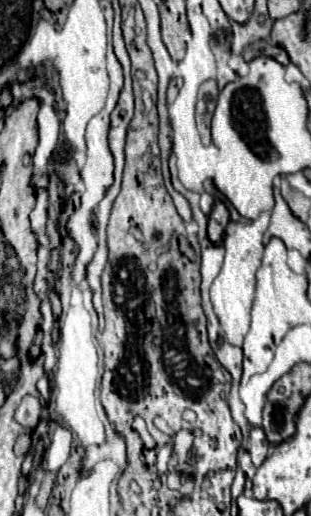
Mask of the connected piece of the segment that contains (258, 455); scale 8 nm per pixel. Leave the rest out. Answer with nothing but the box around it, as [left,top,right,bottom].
[249,429,271,467]

